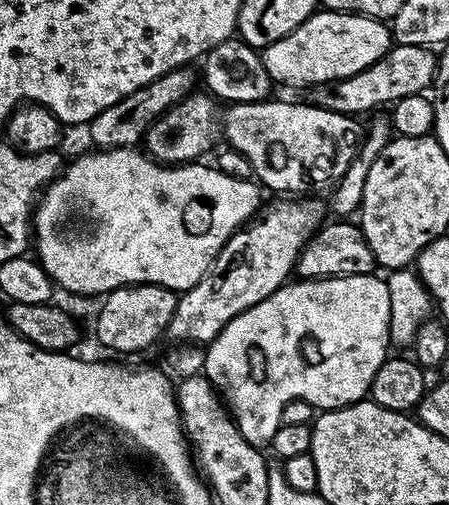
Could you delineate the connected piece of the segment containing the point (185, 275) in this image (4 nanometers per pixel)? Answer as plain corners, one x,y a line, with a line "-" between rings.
114,147
111,149
92,149
89,155
80,155
72,164
65,166
61,174
54,180
56,187
56,207
37,206
34,211
34,251
44,271
52,278
53,284
72,295
97,295
103,297
119,287
130,287
137,283
153,283
159,287
169,287
177,293
188,291
208,272
208,267
218,257
218,253
226,245
226,241
238,228
243,227
253,215
261,210
261,188
251,178
239,179
226,177
214,165
208,167
204,161
193,161
179,165
157,163
143,150
130,147

